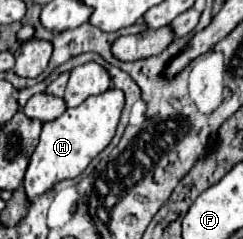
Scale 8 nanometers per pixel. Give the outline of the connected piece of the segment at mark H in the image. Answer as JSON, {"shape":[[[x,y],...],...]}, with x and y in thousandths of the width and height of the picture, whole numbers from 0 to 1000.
{"shape":[[[440,372],[416,397],[350,414],[325,448],[276,456],[243,498],[185,515],[95,749],[111,833],[210,799],[218,774],[243,757],[309,749],[457,598],[473,531],[498,490],[506,431],[514,431],[506,381]]]}

